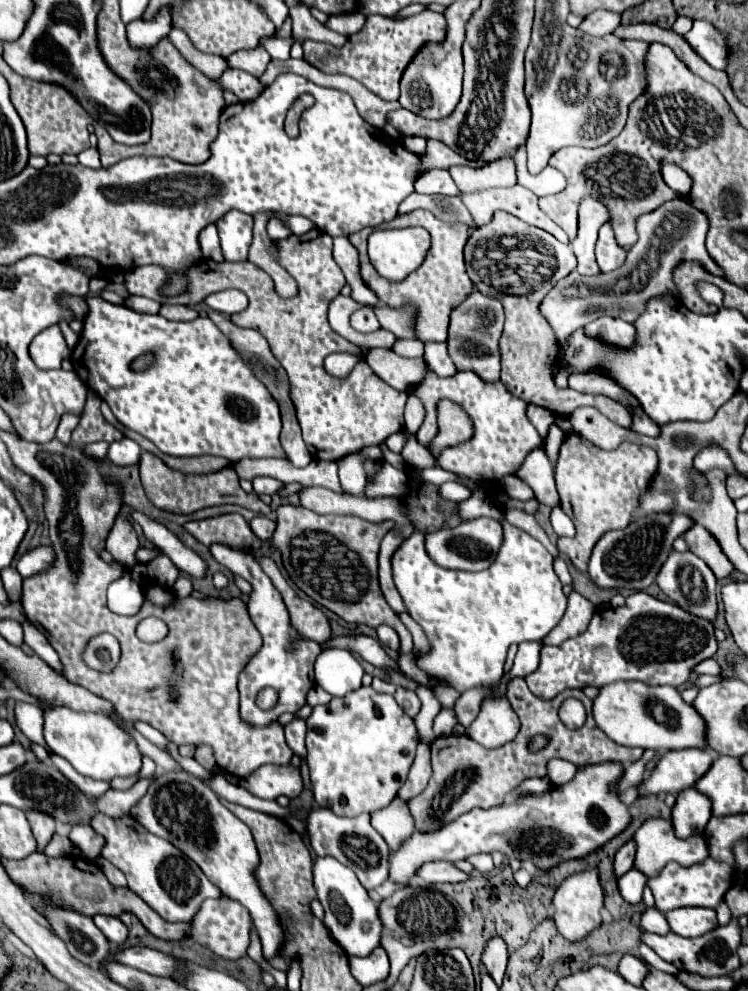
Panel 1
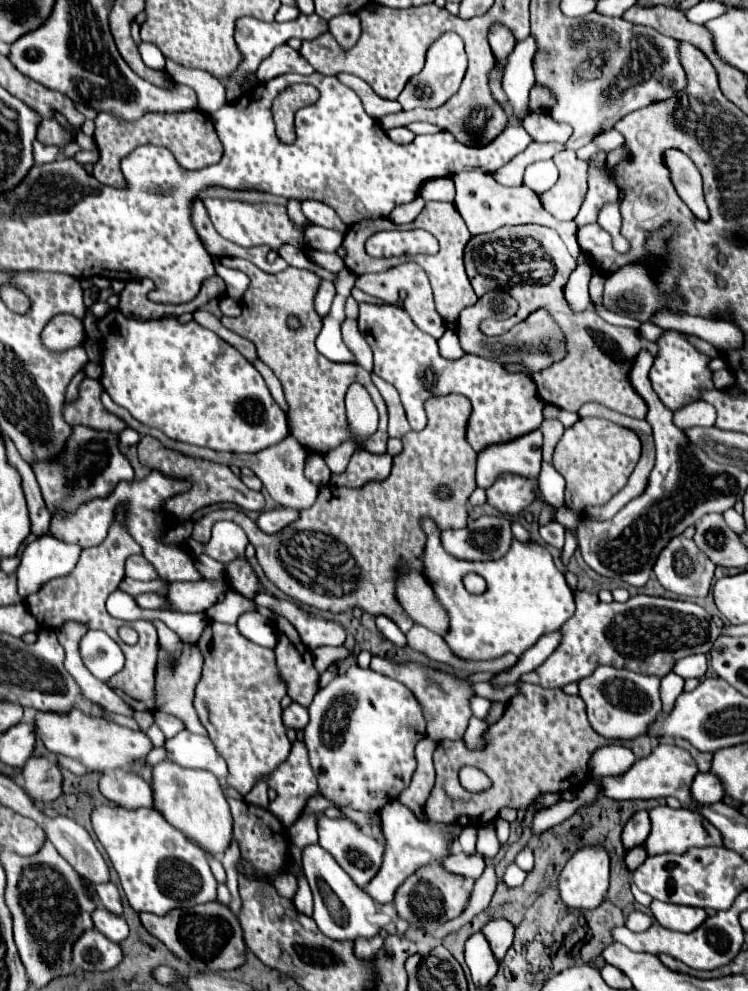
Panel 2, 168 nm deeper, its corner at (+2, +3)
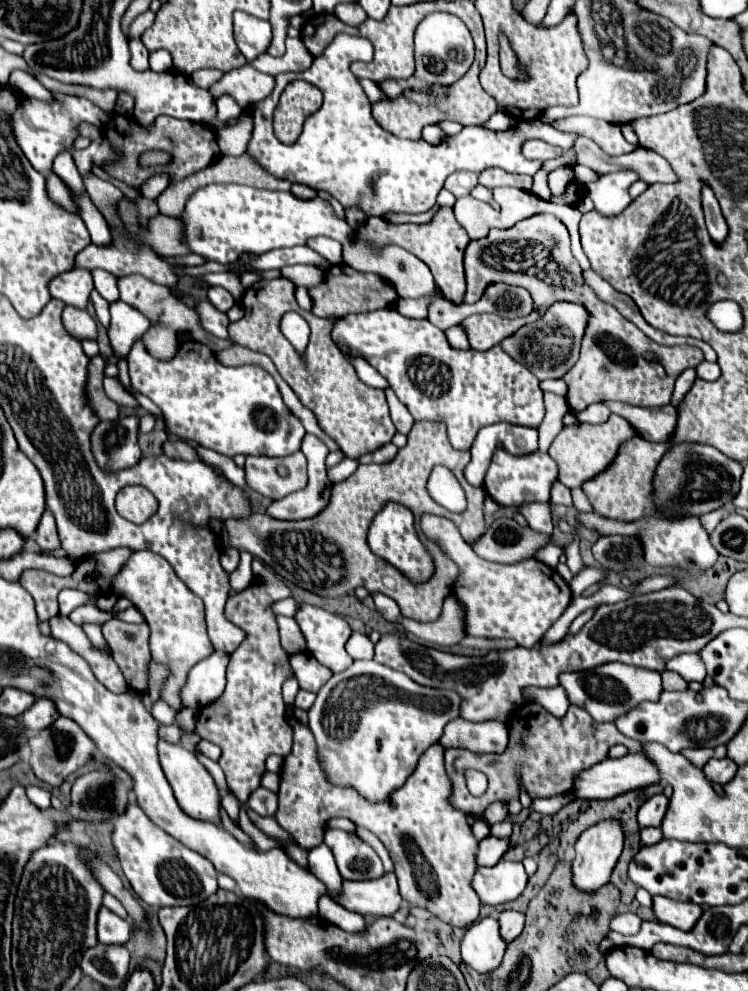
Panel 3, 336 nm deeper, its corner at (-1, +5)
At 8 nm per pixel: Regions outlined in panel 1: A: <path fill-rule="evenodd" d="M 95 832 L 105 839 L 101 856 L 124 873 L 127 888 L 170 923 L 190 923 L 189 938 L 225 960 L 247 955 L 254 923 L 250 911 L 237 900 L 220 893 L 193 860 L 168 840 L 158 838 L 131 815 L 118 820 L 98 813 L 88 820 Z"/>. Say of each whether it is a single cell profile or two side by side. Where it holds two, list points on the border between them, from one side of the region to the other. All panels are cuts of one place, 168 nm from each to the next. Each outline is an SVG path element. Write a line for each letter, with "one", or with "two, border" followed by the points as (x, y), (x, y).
A: two, border (222, 896), (207, 898), (189, 922)

